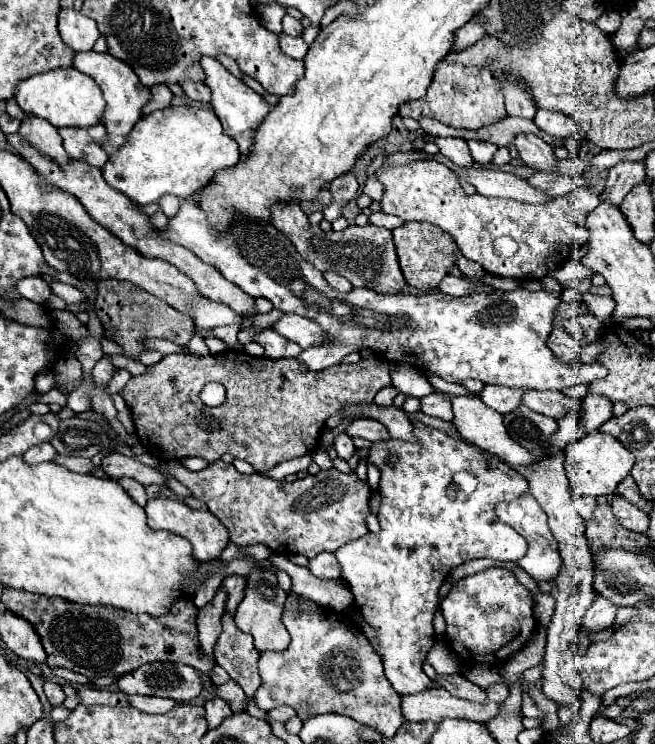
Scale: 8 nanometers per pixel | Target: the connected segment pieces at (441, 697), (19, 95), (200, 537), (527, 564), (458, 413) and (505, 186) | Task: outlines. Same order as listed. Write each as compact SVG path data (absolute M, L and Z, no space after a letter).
M430 688L420 694L410 694L402 698L404 718L410 722L440 722L442 718L466 718L474 722L486 724L500 712L500 702L470 702L464 698L456 698L444 688Z
M58 68L50 72L42 72L22 80L16 90L16 102L24 112L46 118L52 126L72 126L72 128L90 128L100 122L100 114L104 114L104 96L100 86L86 74L76 68Z
M154 498L154 500L148 500L146 514L148 514L148 526L152 530L168 530L172 534L178 534L178 536L186 538L192 544L192 556L198 562L218 560L220 554L222 554L222 550L228 544L228 532L226 532L226 528L222 526L222 522L212 512L192 510L184 502L170 500L170 498Z
M524 494L512 502L500 502L496 508L494 508L496 516L500 522L512 526L520 536L526 538L528 542L528 552L522 556L522 560L518 562L518 566L522 570L528 572L528 576L536 582L550 582L554 584L564 560L558 552L558 542L554 540L552 532L550 532L550 526L548 526L548 518L546 518L546 512L540 508L540 504L536 504L536 498L532 494Z
M448 396L450 402L452 402L452 410L454 410L454 426L458 428L458 432L472 444L480 446L482 450L486 452L492 452L496 456L500 456L502 460L506 460L508 464L512 466L530 466L534 460L532 456L528 454L528 450L524 450L520 444L516 444L516 440L512 440L504 428L504 422L502 422L502 414L494 412L492 408L484 406L480 402L478 396Z
M472 162L470 166L458 168L456 176L460 182L472 184L478 190L478 194L484 196L506 196L520 202L532 202L532 204L544 204L548 200L544 192L532 188L526 180L516 178L514 174L502 170L494 170L492 164L480 164L478 168L478 164Z

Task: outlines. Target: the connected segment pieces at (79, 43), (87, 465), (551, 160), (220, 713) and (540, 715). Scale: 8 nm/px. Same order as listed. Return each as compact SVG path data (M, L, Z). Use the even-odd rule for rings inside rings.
M64 8L60 10L58 16L58 30L62 40L74 48L76 52L82 50L92 50L94 42L98 40L100 32L96 28L96 22L92 22L90 18L86 18L84 14L80 14L74 8Z
M56 456L54 458L54 462L56 464L62 464L62 466L66 466L68 470L72 470L72 472L82 472L82 474L90 474L90 472L94 472L94 464L92 464L92 460L88 460L88 458L70 458L70 456Z
M518 134L514 138L514 146L518 148L520 158L524 160L526 166L534 170L544 170L544 172L558 172L558 160L554 156L554 148L546 144L540 136L536 134Z
M212 698L212 700L208 700L204 708L206 708L206 720L208 720L208 726L210 726L210 728L220 726L224 718L232 716L230 706L228 706L222 698Z
M524 690L524 702L522 702L522 708L524 708L524 716L526 716L526 718L538 718L538 720L544 720L544 718L546 718L544 712L542 712L536 704L530 702L530 696L526 694L526 690Z

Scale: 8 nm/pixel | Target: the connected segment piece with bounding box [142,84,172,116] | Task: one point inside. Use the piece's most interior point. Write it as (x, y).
(161, 97)

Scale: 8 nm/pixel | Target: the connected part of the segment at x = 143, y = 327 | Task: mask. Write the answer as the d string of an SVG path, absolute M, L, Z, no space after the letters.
M100 280L98 282L98 298L96 298L96 314L108 332L108 338L116 342L126 358L138 358L144 348L144 340L150 338L164 338L170 342L190 342L194 336L194 322L184 314L176 312L172 306L164 304L160 298L136 288L132 282L124 280Z

